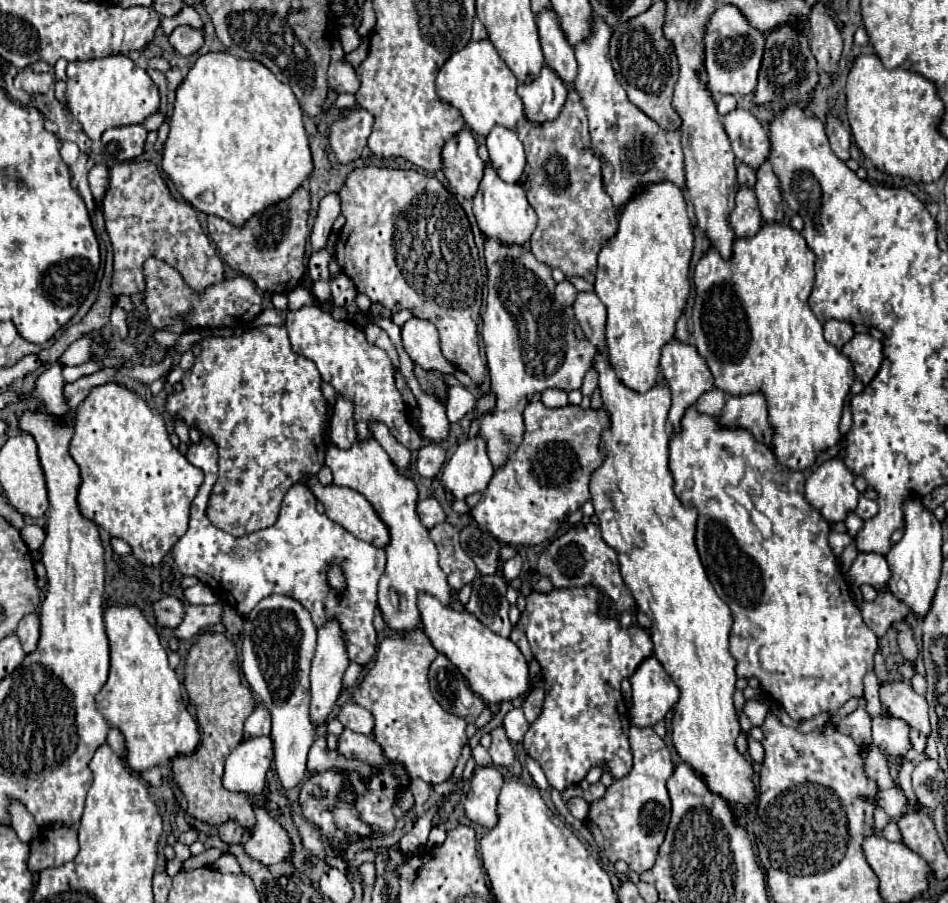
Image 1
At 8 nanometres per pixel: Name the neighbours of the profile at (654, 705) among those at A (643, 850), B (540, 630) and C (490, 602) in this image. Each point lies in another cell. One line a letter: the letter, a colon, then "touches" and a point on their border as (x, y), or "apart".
A: touches (643, 726)
B: touches (639, 664)
C: apart

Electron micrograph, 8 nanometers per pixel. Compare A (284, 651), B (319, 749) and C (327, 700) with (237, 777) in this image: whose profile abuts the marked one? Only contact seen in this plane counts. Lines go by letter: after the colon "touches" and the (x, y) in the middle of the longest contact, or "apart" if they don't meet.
A: touches (271, 748)
B: apart
C: apart

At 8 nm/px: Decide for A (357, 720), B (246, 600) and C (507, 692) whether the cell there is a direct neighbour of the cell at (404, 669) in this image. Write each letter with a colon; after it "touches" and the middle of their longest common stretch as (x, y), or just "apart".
A: touches (366, 710)
B: touches (375, 654)
C: touches (429, 639)

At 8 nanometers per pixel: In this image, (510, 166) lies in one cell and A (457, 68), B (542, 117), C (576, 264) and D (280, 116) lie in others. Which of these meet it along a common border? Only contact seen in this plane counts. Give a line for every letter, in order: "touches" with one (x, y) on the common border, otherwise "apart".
A: touches (500, 126)
B: apart
C: touches (523, 151)
D: apart

